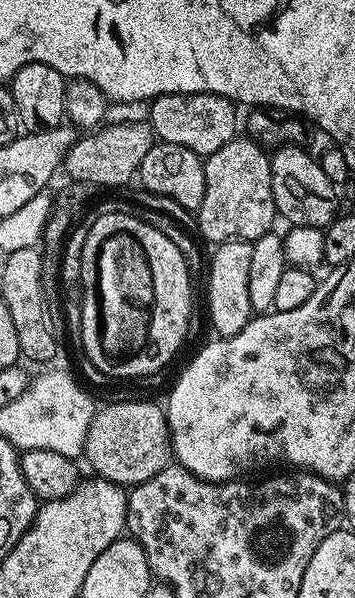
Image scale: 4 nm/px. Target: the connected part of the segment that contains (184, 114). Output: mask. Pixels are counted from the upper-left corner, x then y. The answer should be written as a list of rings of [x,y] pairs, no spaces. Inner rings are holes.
[[[215,93],[165,94],[154,98],[149,107],[151,113],[148,120],[154,134],[161,140],[175,143],[177,146],[185,146],[200,157],[206,157],[225,146],[227,142],[234,140],[236,129],[239,129],[239,117],[237,121],[236,104],[228,97]]]

